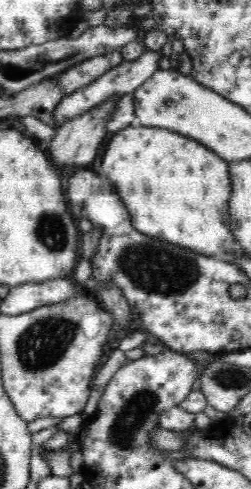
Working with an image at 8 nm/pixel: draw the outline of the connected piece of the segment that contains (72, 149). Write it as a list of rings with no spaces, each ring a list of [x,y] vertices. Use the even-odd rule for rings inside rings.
[[[122,97],[112,98],[110,101],[88,110],[86,114],[80,114],[70,121],[64,122],[58,129],[55,129],[53,140],[44,144],[47,157],[54,169],[64,165],[82,165],[87,167],[96,159],[96,153],[100,151],[100,147],[102,147],[102,143],[104,143],[104,139],[108,135],[106,125],[108,125],[108,121],[110,121],[110,117],[112,117],[112,113],[114,113],[120,98]]]

